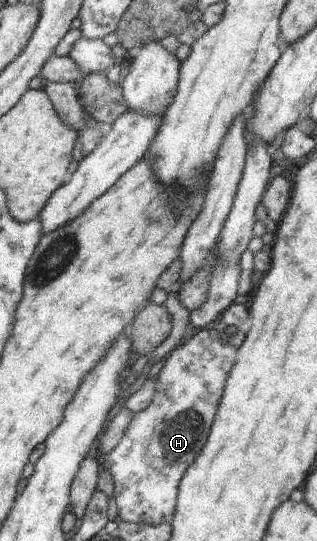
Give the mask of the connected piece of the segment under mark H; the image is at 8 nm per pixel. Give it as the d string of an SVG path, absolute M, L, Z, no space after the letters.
M213 327L195 330L195 333L188 339L185 344L181 344L178 348L168 353L162 360L161 364L157 367L158 382L156 384L156 394L150 402L150 406L146 410L142 410L134 415L132 422L128 426L128 430L124 432L122 439L118 442L118 446L114 448L110 453L100 460L100 464L103 470L108 470L112 481L114 482L114 500L118 505L118 516L126 523L143 523L143 524L170 524L174 517L174 508L176 508L178 490L180 482L184 477L184 472L190 467L190 464L196 460L200 450L204 448L206 440L208 440L208 432L210 432L210 426L212 426L212 420L216 417L217 408L220 403L220 398L223 394L224 384L226 383L228 372L230 368L236 363L238 357L237 349L228 343L221 341L221 334L217 332Z

